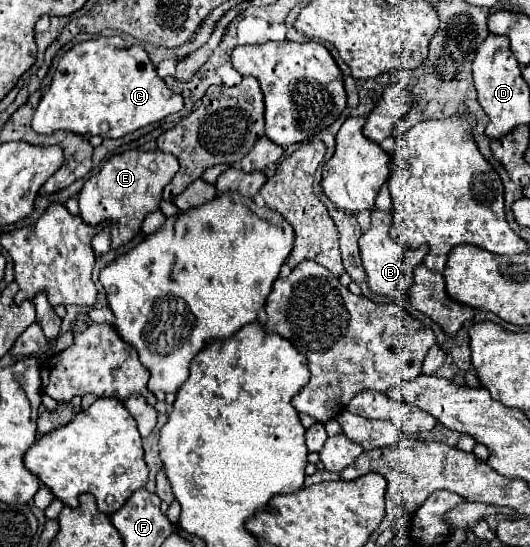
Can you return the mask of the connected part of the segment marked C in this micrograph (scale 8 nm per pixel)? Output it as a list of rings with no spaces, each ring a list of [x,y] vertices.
[[[98,37],[82,41],[68,49],[52,77],[50,89],[42,95],[32,129],[38,135],[52,135],[54,131],[70,131],[76,135],[100,135],[118,139],[144,125],[178,113],[184,101],[172,93],[156,75],[154,65],[142,45],[128,45],[122,37]]]

